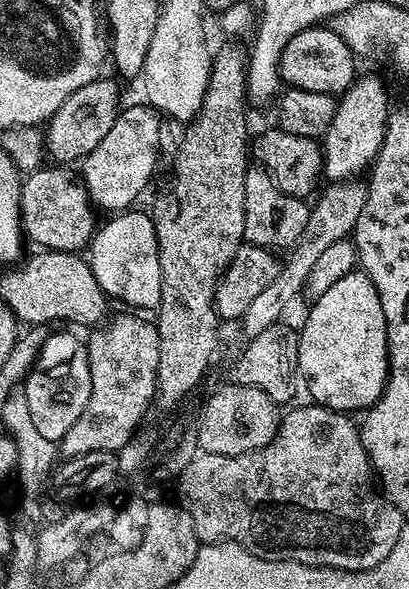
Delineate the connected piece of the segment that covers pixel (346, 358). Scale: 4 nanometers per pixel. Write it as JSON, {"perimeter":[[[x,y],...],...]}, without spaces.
{"perimeter":[[[354,270],[329,287],[325,294],[314,299],[311,313],[299,332],[299,371],[307,379],[310,399],[324,407],[344,414],[355,414],[376,404],[387,388],[389,357],[387,354],[387,330],[381,319],[379,297],[375,283],[362,270]]]}

